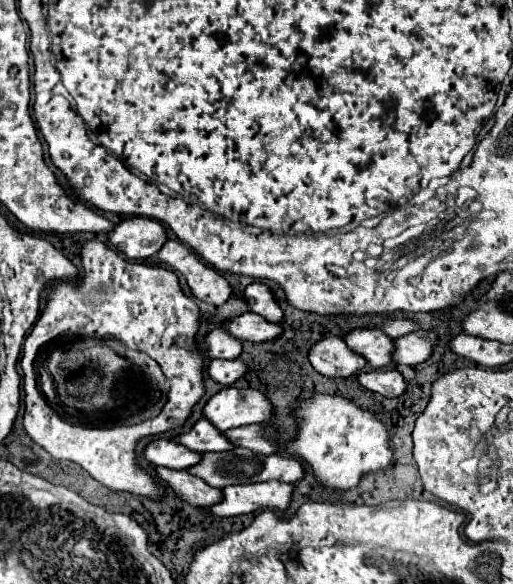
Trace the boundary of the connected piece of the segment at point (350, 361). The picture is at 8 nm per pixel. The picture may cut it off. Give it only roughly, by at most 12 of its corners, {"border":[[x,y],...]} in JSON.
{"border":[[340,337],[314,343],[308,359],[324,377],[350,377],[366,359]]}

